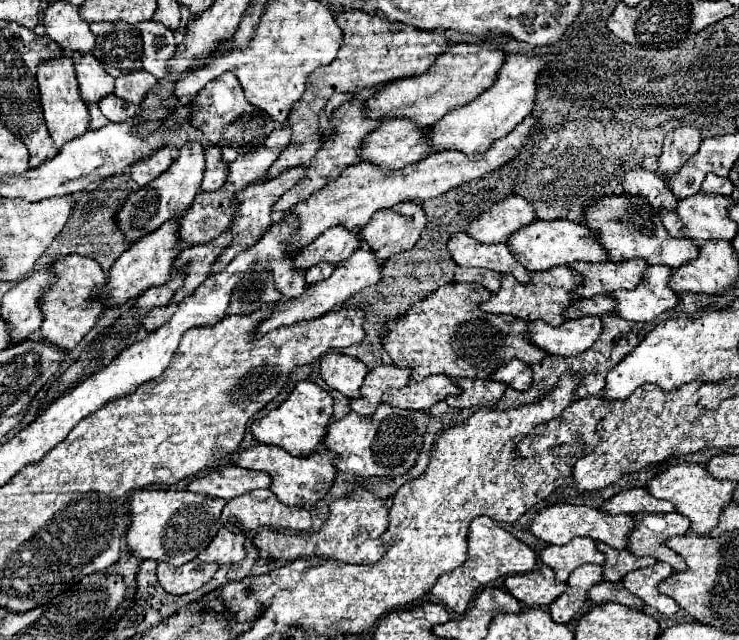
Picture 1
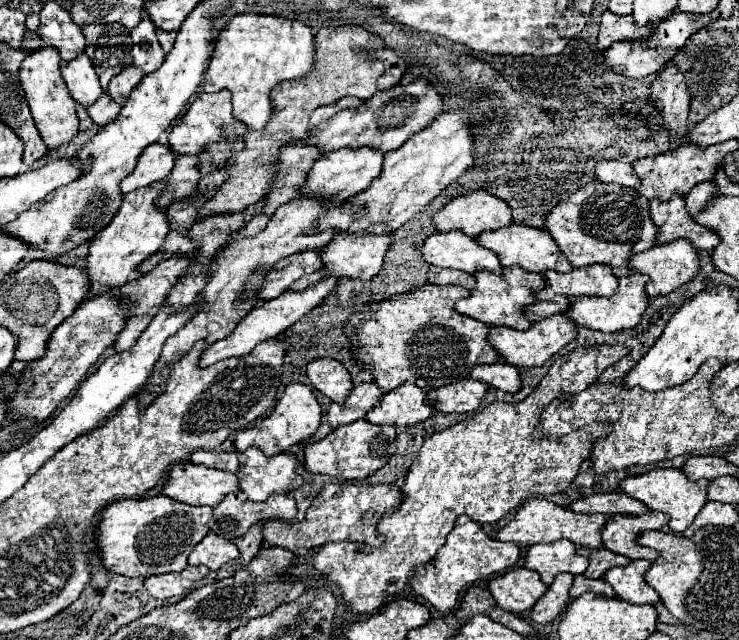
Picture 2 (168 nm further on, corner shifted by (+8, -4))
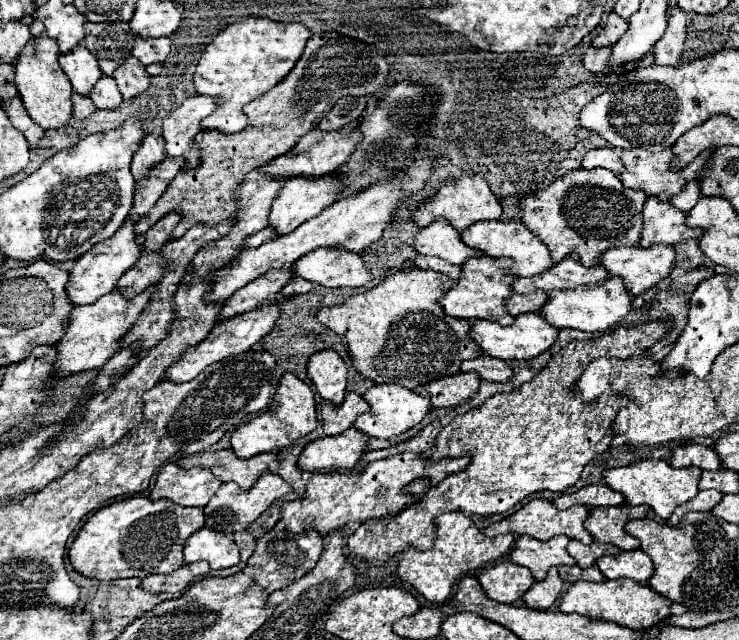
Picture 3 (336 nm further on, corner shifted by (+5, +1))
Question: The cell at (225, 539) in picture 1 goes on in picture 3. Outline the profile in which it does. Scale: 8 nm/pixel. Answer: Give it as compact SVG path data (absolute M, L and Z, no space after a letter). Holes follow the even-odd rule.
M202 527L186 541L184 559L186 563L204 559L212 569L226 569L240 563L240 551L228 535Z

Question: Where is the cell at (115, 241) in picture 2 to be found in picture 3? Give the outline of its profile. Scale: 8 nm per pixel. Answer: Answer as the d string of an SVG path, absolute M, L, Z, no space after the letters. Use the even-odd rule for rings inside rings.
M128 217L112 237L100 241L98 245L92 247L92 251L78 257L74 269L70 271L74 283L68 285L68 295L72 295L72 303L88 305L106 295L108 291L112 291L112 287L118 285L118 279L124 275L124 271L128 271L128 267L132 267L132 263L136 263L140 255L142 255L142 245L136 239L136 221Z

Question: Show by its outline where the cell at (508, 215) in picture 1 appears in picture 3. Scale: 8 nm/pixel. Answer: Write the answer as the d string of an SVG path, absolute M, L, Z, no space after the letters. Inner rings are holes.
M474 175L474 177L462 177L462 179L452 179L452 183L444 183L438 189L438 193L430 201L422 203L416 209L416 213L414 213L414 219L416 219L416 223L420 227L428 227L438 217L450 219L452 225L458 231L464 231L470 225L474 225L478 221L484 221L484 219L502 219L502 205L496 199L496 195L490 191L490 185L482 177L478 177L478 175Z

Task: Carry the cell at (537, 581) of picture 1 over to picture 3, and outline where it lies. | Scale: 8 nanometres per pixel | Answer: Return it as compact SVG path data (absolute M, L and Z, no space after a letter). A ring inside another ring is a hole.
M510 561L484 567L478 575L478 581L490 599L504 605L522 601L522 595L534 585L532 573L526 567Z

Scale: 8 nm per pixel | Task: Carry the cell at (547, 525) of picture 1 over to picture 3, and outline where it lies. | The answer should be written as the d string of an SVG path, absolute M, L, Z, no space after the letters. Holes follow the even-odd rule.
M536 497L536 499L528 501L524 507L520 507L516 513L512 513L510 517L506 517L506 519L490 525L490 527L484 531L484 535L488 535L488 537L498 537L498 535L504 535L504 533L530 535L530 537L534 537L534 539L538 539L538 541L548 541L548 539L552 539L554 535L566 535L566 537L570 537L570 539L578 539L578 541L584 543L584 545L590 545L594 539L592 539L592 535L584 529L584 521L588 519L588 513L590 513L590 509L588 509L586 505L574 505L574 507L566 509L566 511L560 511L560 509L554 507L552 501L542 499L542 497Z

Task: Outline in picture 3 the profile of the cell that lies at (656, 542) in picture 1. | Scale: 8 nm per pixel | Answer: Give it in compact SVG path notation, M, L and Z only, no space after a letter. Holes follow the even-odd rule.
M628 505L592 507L584 525L586 525L588 533L594 535L596 541L612 543L612 545L620 547L622 551L634 551L634 549L640 549L640 541L636 537L628 535L624 527L632 519L648 517L648 513L650 513L648 505L638 505L638 507L628 507Z

